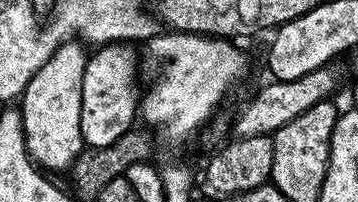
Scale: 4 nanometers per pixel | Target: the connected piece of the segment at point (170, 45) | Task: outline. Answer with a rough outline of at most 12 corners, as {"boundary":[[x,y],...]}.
{"boundary":[[165,31],[140,120],[169,145],[206,128],[245,73],[232,40]]}

